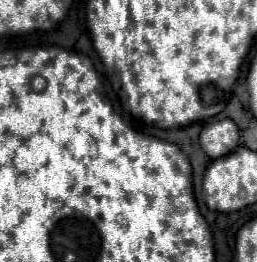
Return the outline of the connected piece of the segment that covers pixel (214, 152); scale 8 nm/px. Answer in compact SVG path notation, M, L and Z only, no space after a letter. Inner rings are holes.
M230 118L210 122L202 128L200 146L212 160L226 156L240 146L240 130Z

